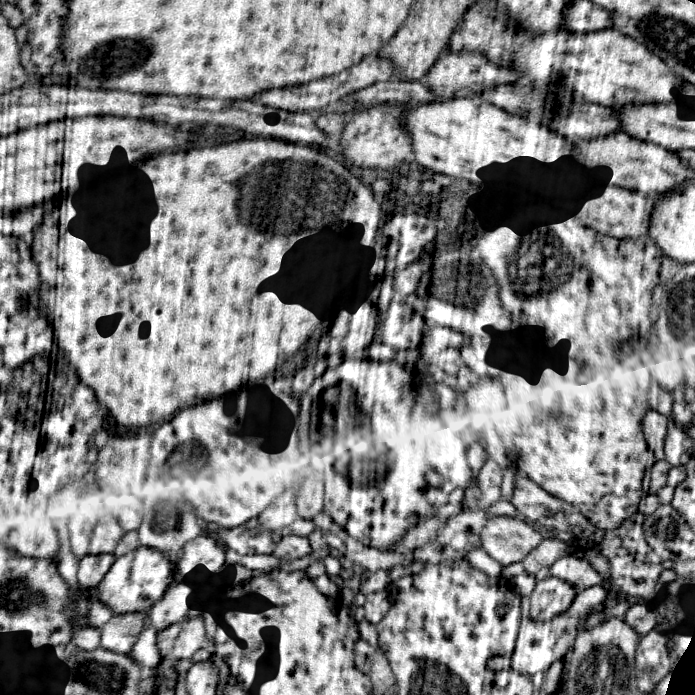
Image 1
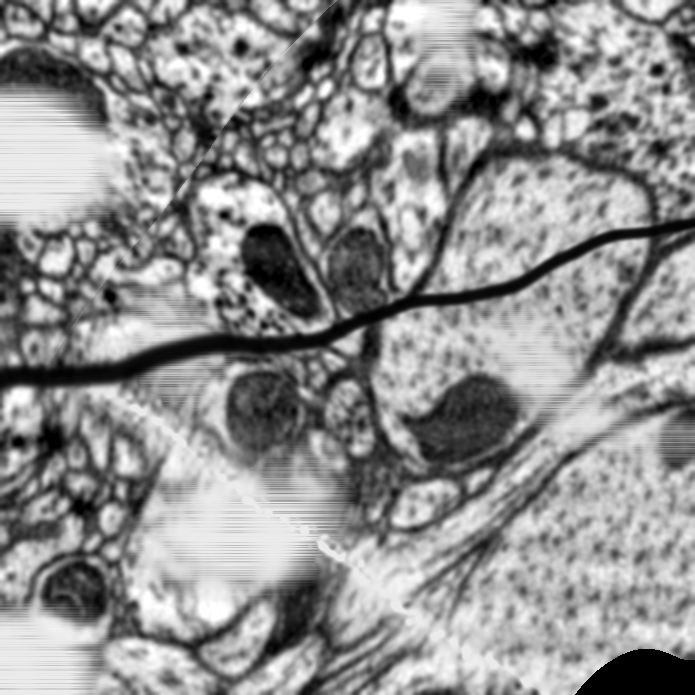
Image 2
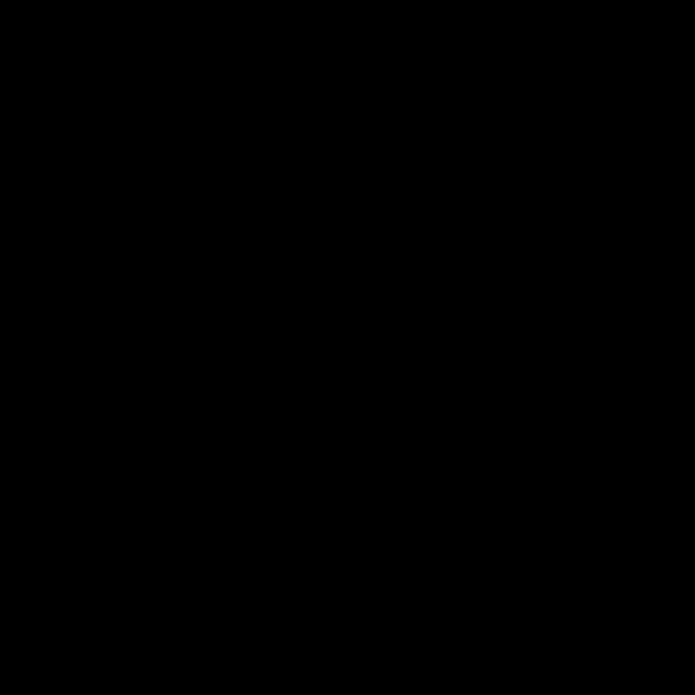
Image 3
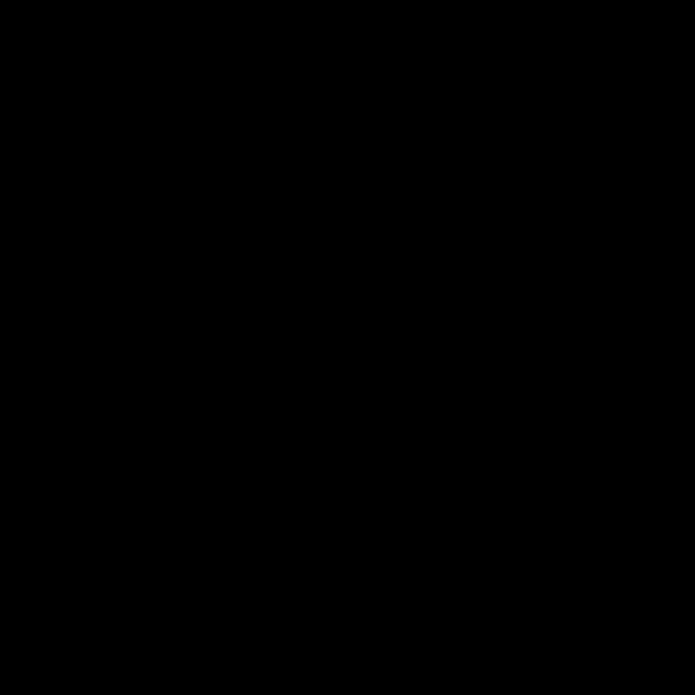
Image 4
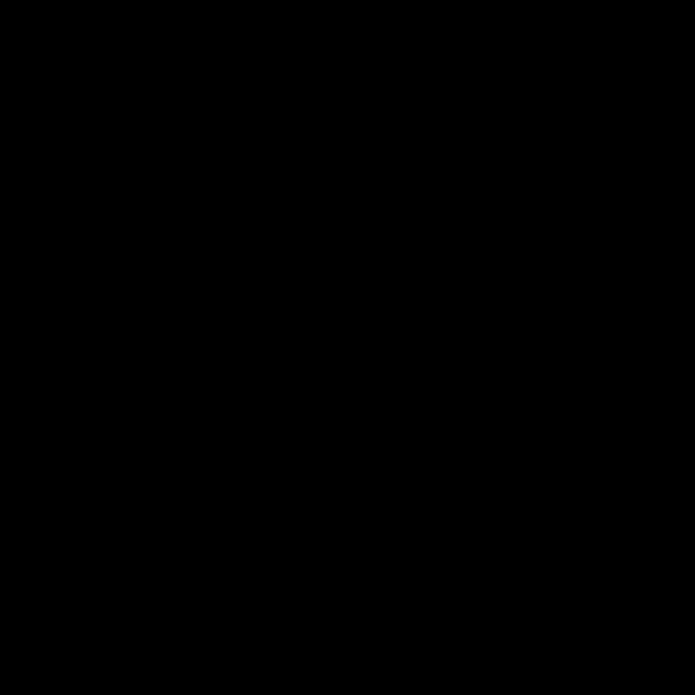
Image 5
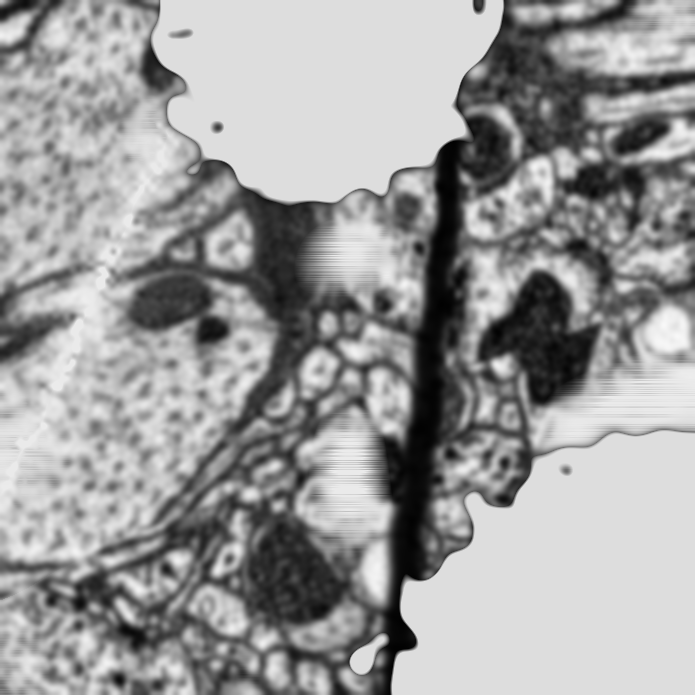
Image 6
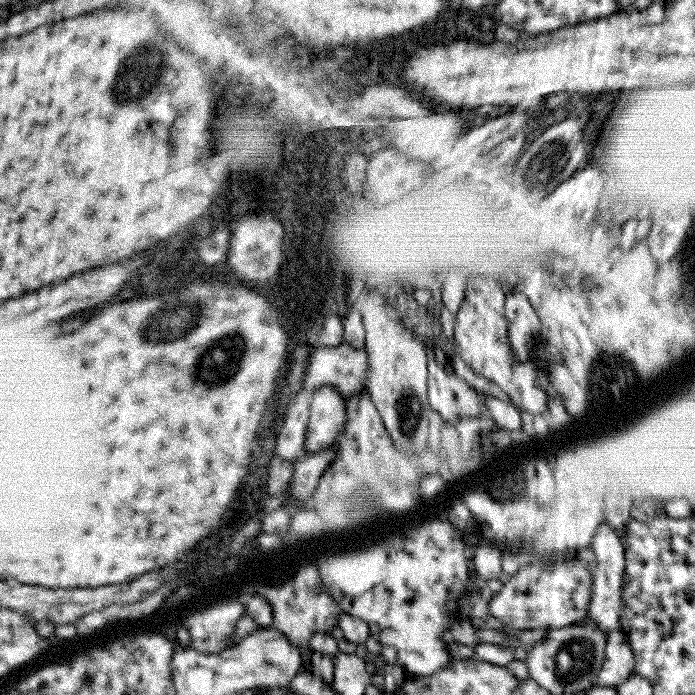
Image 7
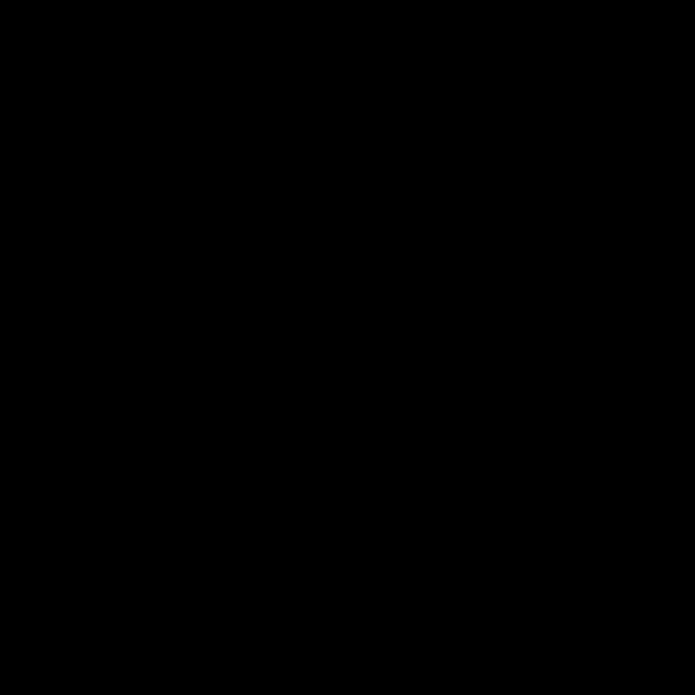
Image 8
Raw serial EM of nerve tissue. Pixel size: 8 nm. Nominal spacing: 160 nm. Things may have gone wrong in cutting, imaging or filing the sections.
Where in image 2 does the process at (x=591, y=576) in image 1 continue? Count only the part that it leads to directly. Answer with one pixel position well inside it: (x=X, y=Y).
(x=161, y=267)

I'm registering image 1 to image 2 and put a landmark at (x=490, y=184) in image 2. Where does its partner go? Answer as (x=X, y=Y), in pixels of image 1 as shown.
(x=132, y=416)

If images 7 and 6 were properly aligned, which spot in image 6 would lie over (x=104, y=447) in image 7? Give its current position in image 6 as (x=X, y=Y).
(x=70, y=441)

